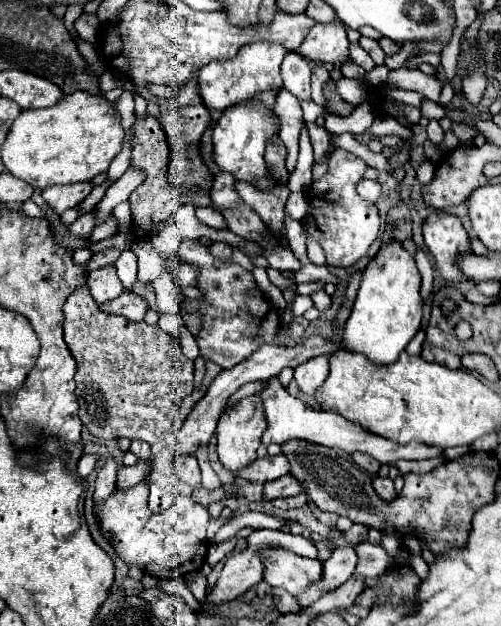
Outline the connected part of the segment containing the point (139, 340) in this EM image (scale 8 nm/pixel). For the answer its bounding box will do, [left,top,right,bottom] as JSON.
[63,288,193,512]

